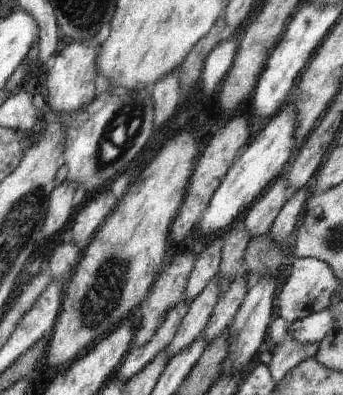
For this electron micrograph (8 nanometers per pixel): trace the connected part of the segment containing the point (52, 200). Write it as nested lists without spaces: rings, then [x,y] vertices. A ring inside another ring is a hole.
[[[64,180],[57,187],[54,187],[48,199],[48,212],[42,226],[43,238],[50,238],[52,234],[60,232],[60,228],[64,226],[73,210],[72,201],[74,200],[74,192],[78,186]]]

